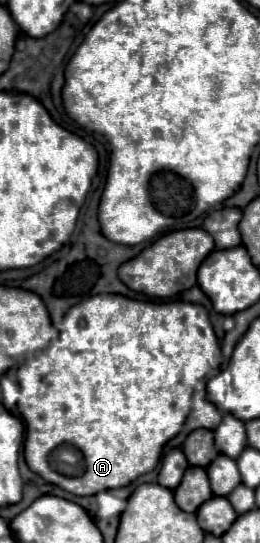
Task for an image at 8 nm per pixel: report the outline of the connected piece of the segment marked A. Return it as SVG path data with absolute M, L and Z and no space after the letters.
M107 293L107 295L91 297L83 303L79 303L77 307L71 307L61 323L59 341L47 351L47 357L45 359L29 359L17 371L19 397L17 408L25 419L25 425L29 421L27 437L25 437L25 445L23 445L23 455L25 455L29 469L33 473L41 475L47 483L53 483L73 495L95 495L105 489L117 489L117 487L125 487L125 485L133 483L137 477L155 469L165 443L181 431L181 427L191 411L191 399L193 399L193 389L195 389L197 381L201 381L203 377L217 371L219 365L221 365L221 349L217 345L215 331L209 323L209 315L203 305L193 305L193 303L183 303L183 301L151 303L151 301L135 301L135 299L127 299L123 295Z

